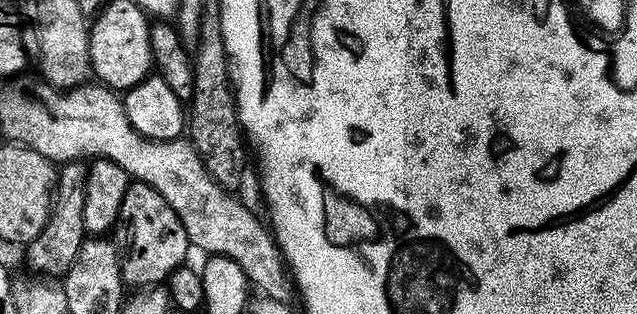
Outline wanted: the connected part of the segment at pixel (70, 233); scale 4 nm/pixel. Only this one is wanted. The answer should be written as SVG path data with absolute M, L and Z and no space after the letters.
M80 161L66 163L59 168L56 189L52 193L52 212L46 221L46 229L42 229L42 233L38 233L38 237L34 237L34 241L26 247L28 263L36 270L33 272L44 277L63 277L70 269L74 257L78 257L78 249L86 238L82 208L86 206L87 176L87 166Z

